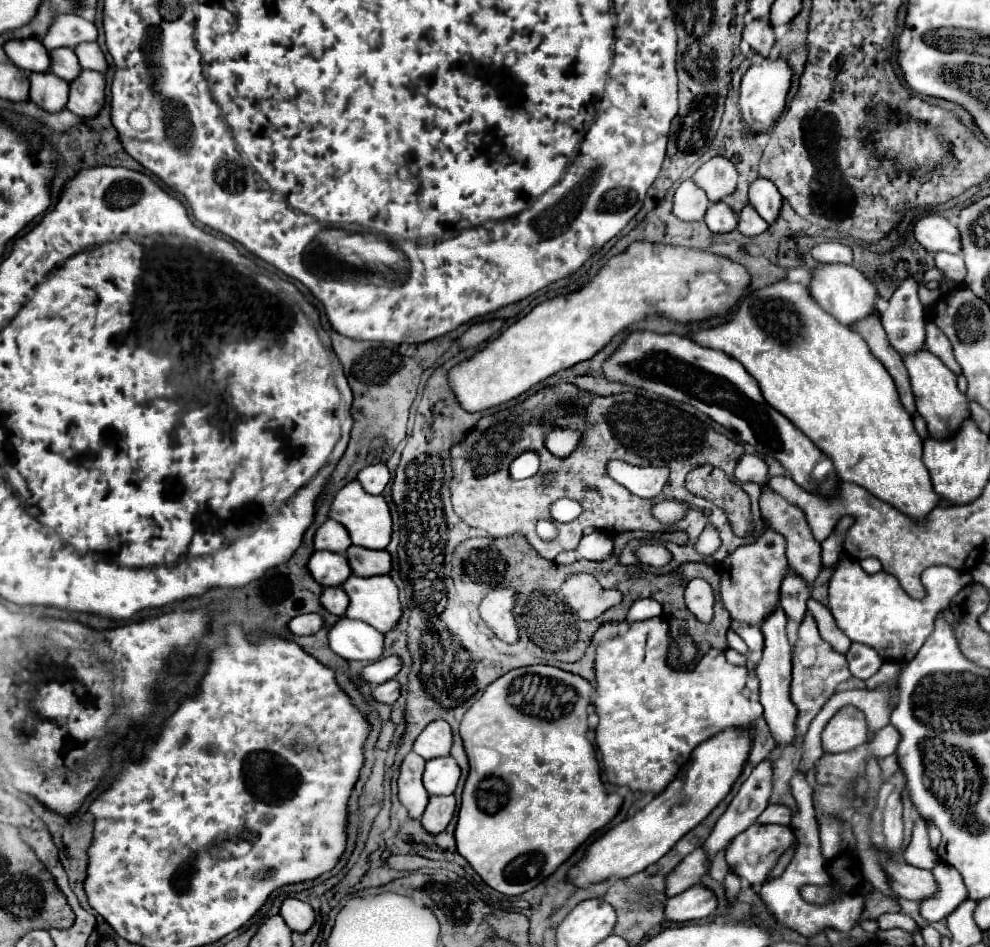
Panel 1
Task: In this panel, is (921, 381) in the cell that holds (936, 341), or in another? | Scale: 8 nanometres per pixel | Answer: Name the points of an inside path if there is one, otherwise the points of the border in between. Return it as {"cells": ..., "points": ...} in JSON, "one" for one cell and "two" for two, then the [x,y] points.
{"cells":"two","points":[[924,347],[926,348],[926,350],[928,350],[928,352],[931,352],[932,354],[934,354],[934,356],[937,356],[957,376]]}

